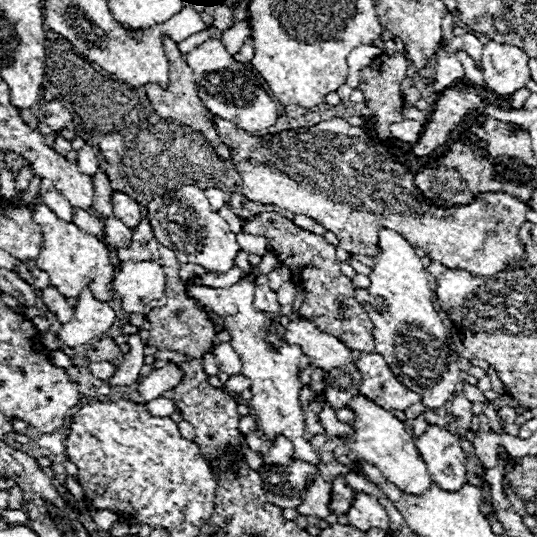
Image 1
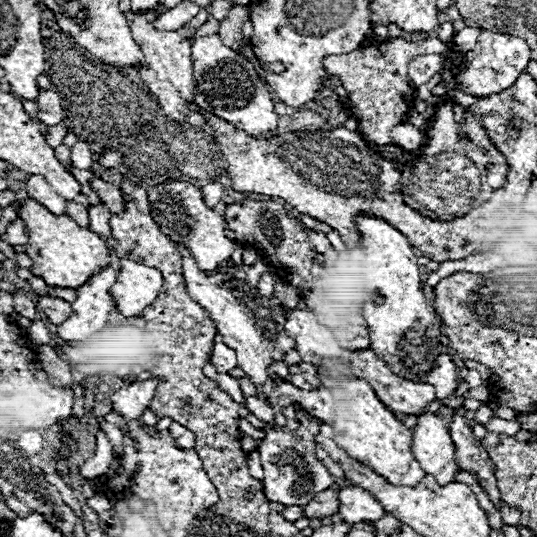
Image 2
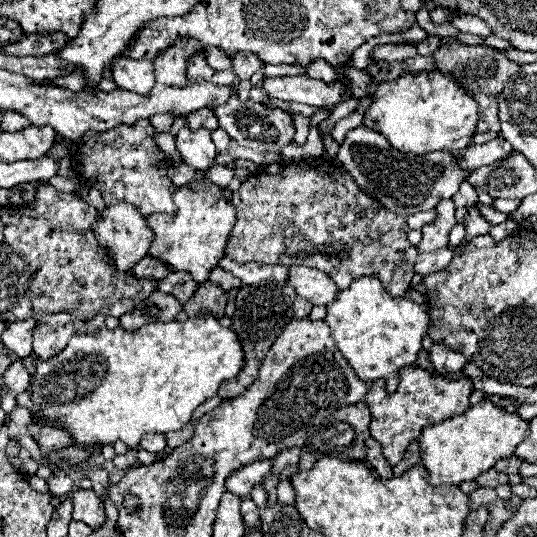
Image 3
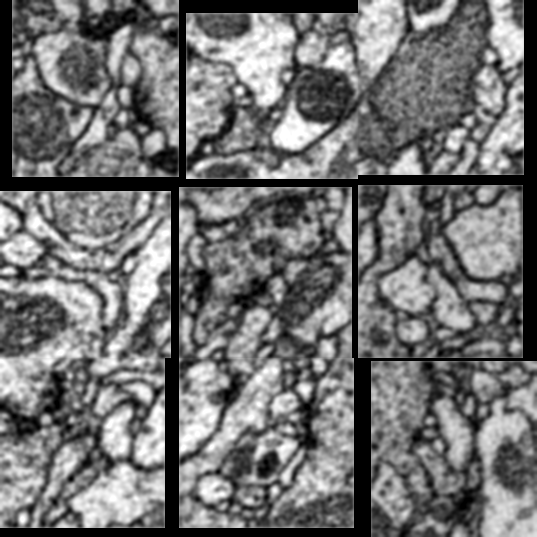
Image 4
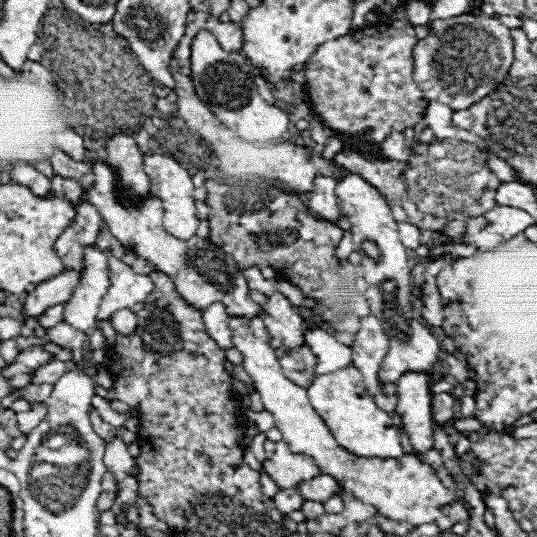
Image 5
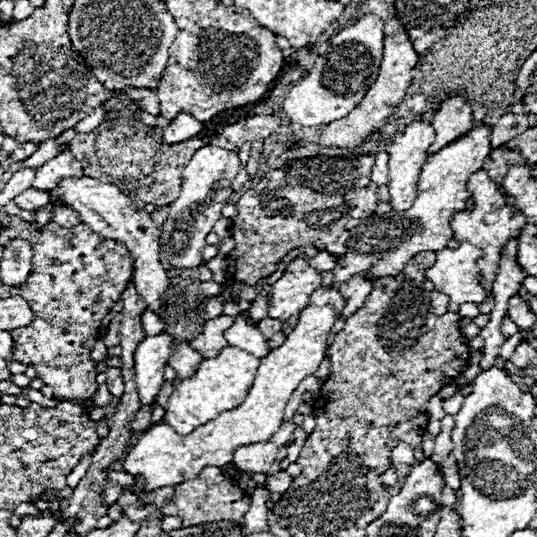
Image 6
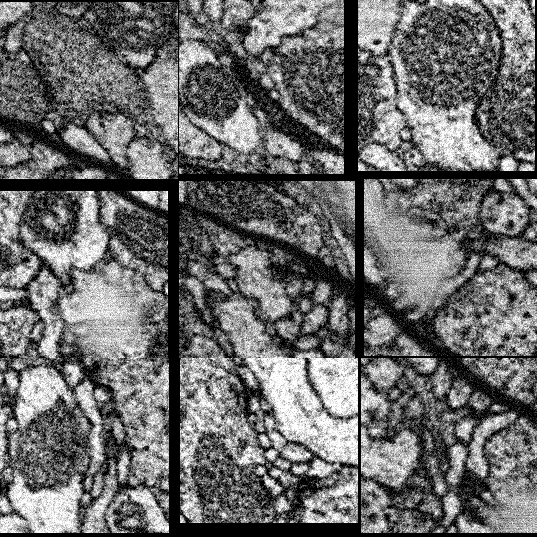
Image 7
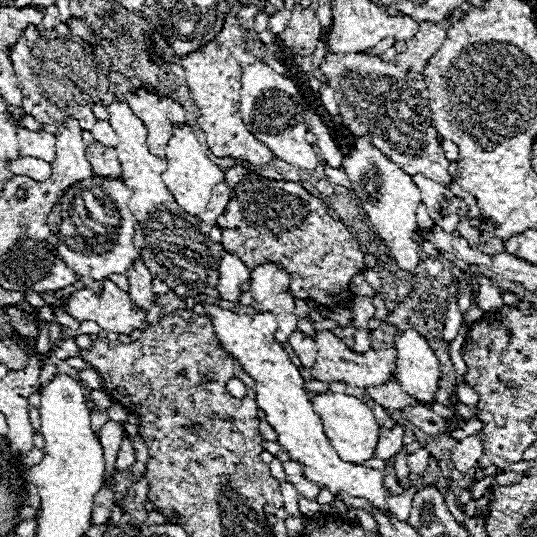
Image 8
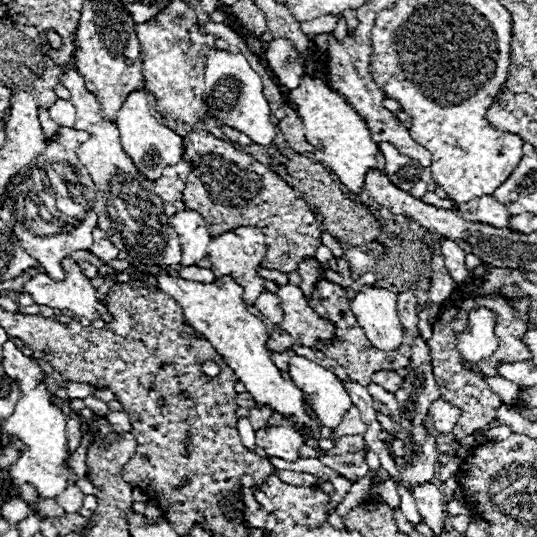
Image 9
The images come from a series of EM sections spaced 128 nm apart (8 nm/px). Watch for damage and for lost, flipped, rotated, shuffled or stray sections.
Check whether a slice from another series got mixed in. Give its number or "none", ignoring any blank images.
3

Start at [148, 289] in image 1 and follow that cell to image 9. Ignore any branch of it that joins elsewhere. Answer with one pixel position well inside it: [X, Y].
[76, 293]

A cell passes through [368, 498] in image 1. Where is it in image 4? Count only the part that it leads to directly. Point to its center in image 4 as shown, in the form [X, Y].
[212, 489]

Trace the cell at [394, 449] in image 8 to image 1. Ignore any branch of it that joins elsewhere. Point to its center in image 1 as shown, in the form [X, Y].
[408, 332]

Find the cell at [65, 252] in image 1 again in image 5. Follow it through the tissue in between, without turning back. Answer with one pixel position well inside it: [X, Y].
[25, 227]

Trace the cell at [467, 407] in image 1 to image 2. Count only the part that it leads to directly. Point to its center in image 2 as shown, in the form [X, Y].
[472, 455]

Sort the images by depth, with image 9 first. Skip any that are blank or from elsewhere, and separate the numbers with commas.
9, 8, 7, 6, 5, 4, 2, 1

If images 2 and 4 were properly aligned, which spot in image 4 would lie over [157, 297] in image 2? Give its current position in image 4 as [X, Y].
[379, 299]

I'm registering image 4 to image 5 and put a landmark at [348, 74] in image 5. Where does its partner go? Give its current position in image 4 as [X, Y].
[201, 89]

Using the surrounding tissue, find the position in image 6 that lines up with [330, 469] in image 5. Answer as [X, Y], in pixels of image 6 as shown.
[228, 447]

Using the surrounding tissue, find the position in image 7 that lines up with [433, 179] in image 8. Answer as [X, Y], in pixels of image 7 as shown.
[386, 149]

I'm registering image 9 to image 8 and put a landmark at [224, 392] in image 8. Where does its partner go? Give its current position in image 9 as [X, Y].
[200, 371]

